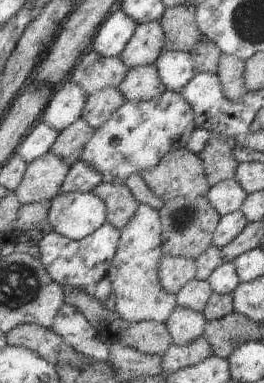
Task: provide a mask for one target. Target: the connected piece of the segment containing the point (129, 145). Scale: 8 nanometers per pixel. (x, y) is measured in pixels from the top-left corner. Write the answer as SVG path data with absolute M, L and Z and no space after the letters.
M164 91L152 100L125 102L90 138L81 160L102 174L101 182L124 183L132 174L152 170L175 148L184 148L196 130L192 106L176 91Z

